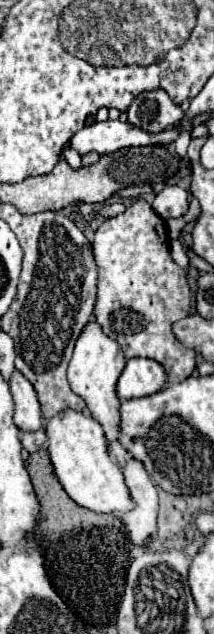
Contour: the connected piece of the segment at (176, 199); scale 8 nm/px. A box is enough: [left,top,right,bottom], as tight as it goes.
[153,187,189,219]

